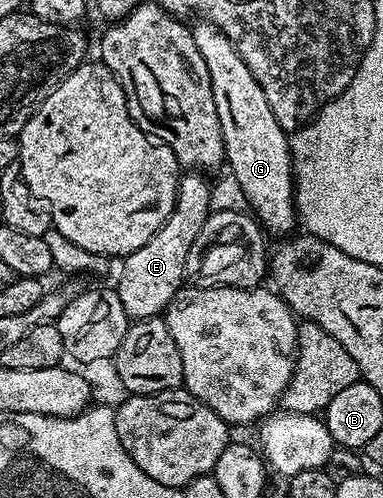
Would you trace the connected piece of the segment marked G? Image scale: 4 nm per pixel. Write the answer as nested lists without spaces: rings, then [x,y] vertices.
[[[199,20],[191,26],[191,35],[197,44],[197,52],[205,59],[205,68],[209,68],[209,80],[213,84],[213,101],[217,104],[217,120],[221,120],[221,136],[227,153],[225,162],[231,165],[231,174],[248,202],[250,213],[268,235],[287,236],[296,229],[295,213],[295,178],[291,175],[291,145],[288,131],[277,124],[277,116],[273,116],[273,108],[269,108],[269,100],[265,100],[265,92],[261,92],[261,84],[253,80],[253,72],[245,68],[245,60],[237,52],[237,48],[211,22]]]

